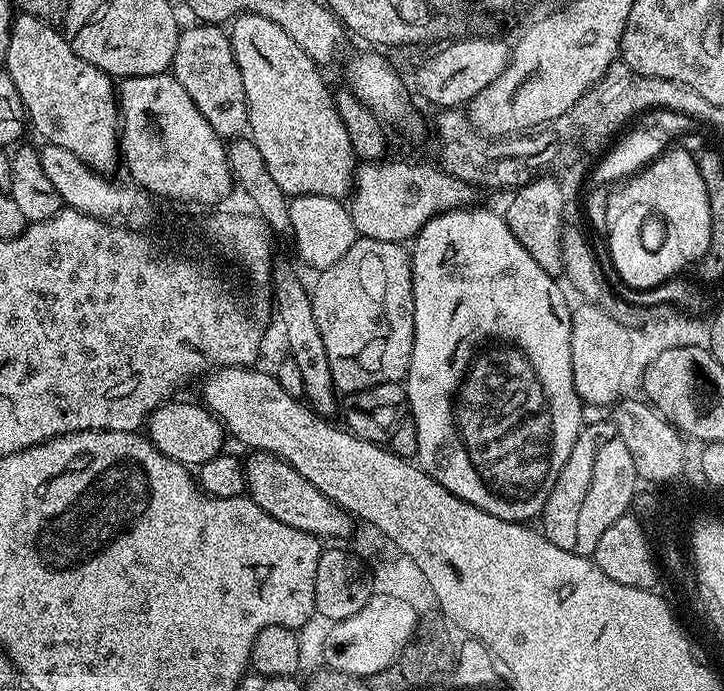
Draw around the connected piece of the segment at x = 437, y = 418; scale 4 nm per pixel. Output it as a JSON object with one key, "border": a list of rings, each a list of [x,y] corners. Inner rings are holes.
{"border":[[[469,206],[467,208],[456,208],[453,212],[443,212],[441,216],[430,218],[426,222],[426,226],[422,226],[422,230],[415,236],[410,244],[410,255],[412,257],[412,285],[414,286],[414,350],[412,357],[408,363],[408,375],[406,377],[406,387],[408,390],[408,411],[410,419],[414,426],[417,427],[418,434],[418,450],[415,459],[418,461],[424,473],[430,478],[434,478],[442,486],[446,486],[446,490],[450,494],[454,494],[458,498],[462,498],[466,502],[470,502],[474,506],[478,506],[482,510],[486,510],[486,514],[494,514],[494,518],[502,518],[503,520],[511,520],[513,522],[532,522],[532,519],[539,517],[543,513],[546,502],[550,498],[550,494],[554,490],[554,486],[558,482],[558,474],[562,474],[562,466],[566,466],[566,458],[570,458],[570,450],[574,450],[574,442],[578,442],[578,434],[583,424],[583,408],[580,396],[575,390],[574,373],[571,370],[571,318],[573,309],[568,306],[568,300],[564,297],[564,292],[559,288],[557,277],[546,274],[546,270],[542,270],[542,266],[538,266],[534,262],[534,258],[530,258],[530,254],[523,249],[522,244],[514,238],[514,234],[510,234],[508,224],[504,221],[503,215],[499,211],[491,212],[488,208],[480,208],[481,206]]]}

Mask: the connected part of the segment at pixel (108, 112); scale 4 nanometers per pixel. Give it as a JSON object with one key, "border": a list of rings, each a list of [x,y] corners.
{"border":[[[20,12],[12,21],[12,37],[2,64],[14,78],[31,127],[36,127],[41,141],[78,154],[95,172],[112,174],[116,164],[118,168],[122,121],[113,77],[78,58],[59,27]]]}

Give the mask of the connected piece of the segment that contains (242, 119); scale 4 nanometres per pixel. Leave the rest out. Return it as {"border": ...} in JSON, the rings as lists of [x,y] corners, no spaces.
{"border":[[[196,22],[193,25],[193,28],[185,27],[181,31],[170,71],[178,78],[178,82],[182,82],[182,90],[190,94],[194,106],[202,110],[202,118],[206,118],[206,122],[214,126],[214,130],[221,138],[243,137],[249,131],[248,103],[246,102],[246,86],[242,86],[242,70],[238,70],[238,62],[234,58],[231,35],[223,27],[215,24]]]}

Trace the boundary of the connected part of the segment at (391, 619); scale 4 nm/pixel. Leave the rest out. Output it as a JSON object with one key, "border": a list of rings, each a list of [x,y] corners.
{"border":[[[373,594],[354,618],[331,625],[330,640],[334,648],[324,652],[333,671],[341,674],[374,675],[398,659],[417,632],[418,613],[408,603],[391,596]]]}

